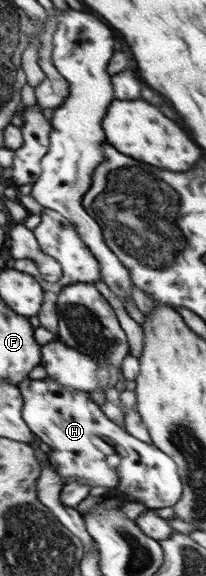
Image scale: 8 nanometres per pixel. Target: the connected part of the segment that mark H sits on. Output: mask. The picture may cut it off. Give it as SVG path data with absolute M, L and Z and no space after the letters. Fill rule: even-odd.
M49 377L39 380L29 378L20 383L19 387L24 397L24 420L32 432L49 445L52 451L48 456L49 461L56 465L57 471L64 477L64 485L77 482L90 488L115 487L121 493L131 495L133 499L141 499L142 504L149 510L172 507L180 499L183 482L176 469L176 462L153 444L143 443L124 427L117 425L114 419L109 419L101 405L97 405L89 397L89 392L61 385L61 382Z

